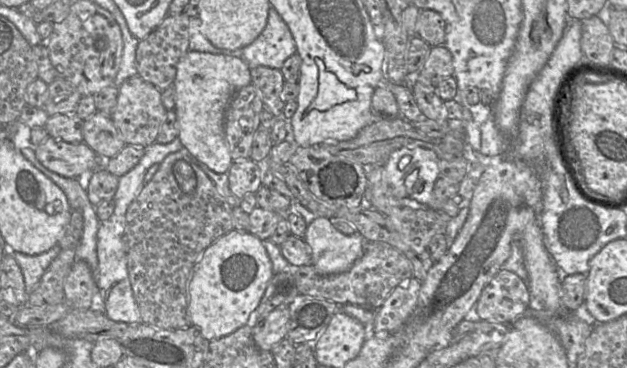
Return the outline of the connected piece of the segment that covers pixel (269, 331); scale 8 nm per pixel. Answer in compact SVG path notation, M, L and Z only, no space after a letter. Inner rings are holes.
M280 306L266 317L259 319L252 329L254 342L259 350L270 350L286 338L290 313L287 306Z

